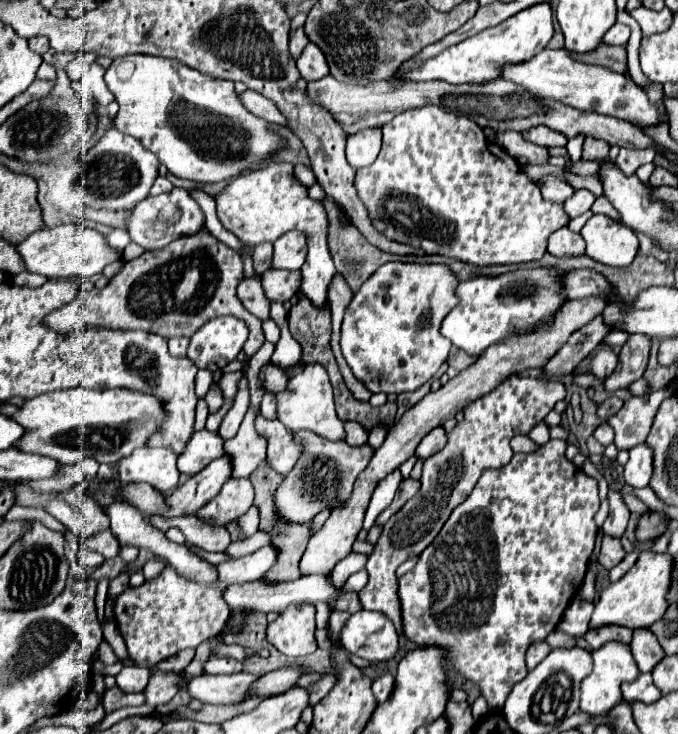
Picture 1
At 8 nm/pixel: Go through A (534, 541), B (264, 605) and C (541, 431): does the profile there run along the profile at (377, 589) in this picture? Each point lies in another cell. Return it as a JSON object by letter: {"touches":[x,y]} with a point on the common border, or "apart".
{"A":{"touches":[464,499]},"B":{"touches":[367,580]},"C":{"touches":[534,426]}}

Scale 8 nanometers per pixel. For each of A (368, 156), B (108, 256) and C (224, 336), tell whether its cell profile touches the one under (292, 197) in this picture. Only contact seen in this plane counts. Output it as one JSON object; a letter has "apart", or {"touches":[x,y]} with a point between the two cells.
{"A":"apart","B":"apart","C":"apart"}

